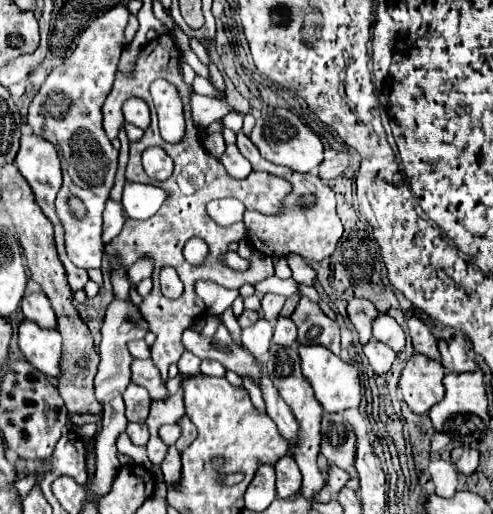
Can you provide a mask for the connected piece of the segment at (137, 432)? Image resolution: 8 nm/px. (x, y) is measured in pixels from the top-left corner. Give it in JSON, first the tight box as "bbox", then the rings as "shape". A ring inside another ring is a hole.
{"bbox":[125,422,149,446],"shape":[[[137,422],[137,424],[129,424],[127,426],[127,430],[125,430],[127,434],[129,434],[129,438],[133,440],[133,444],[141,444],[141,446],[145,446],[147,444],[147,440],[149,440],[149,430],[145,428],[145,424],[143,422]]]}

